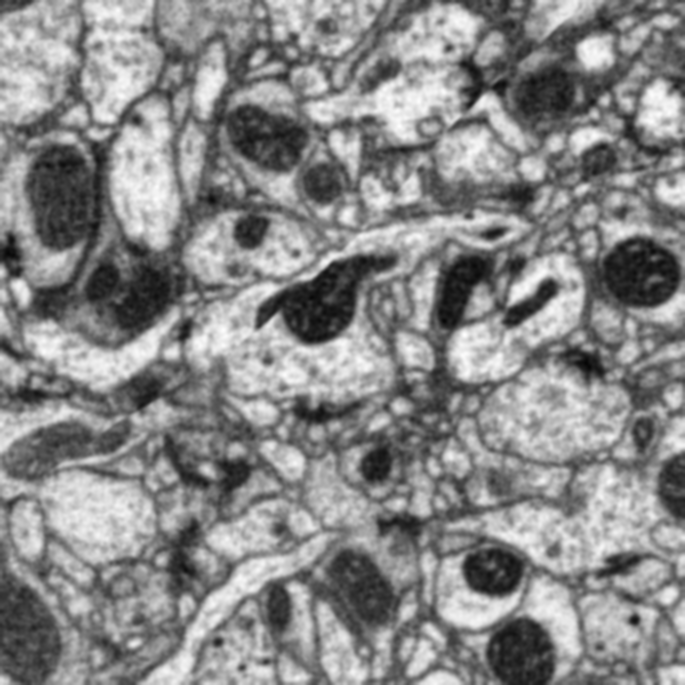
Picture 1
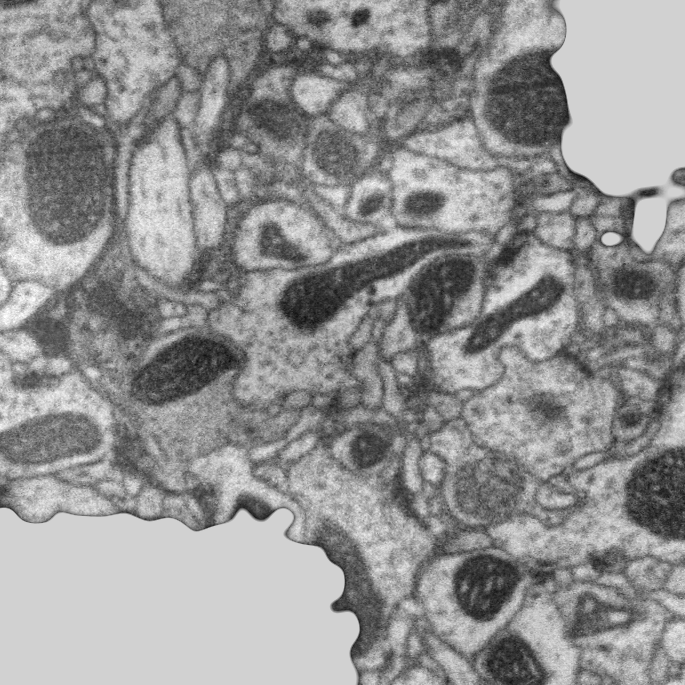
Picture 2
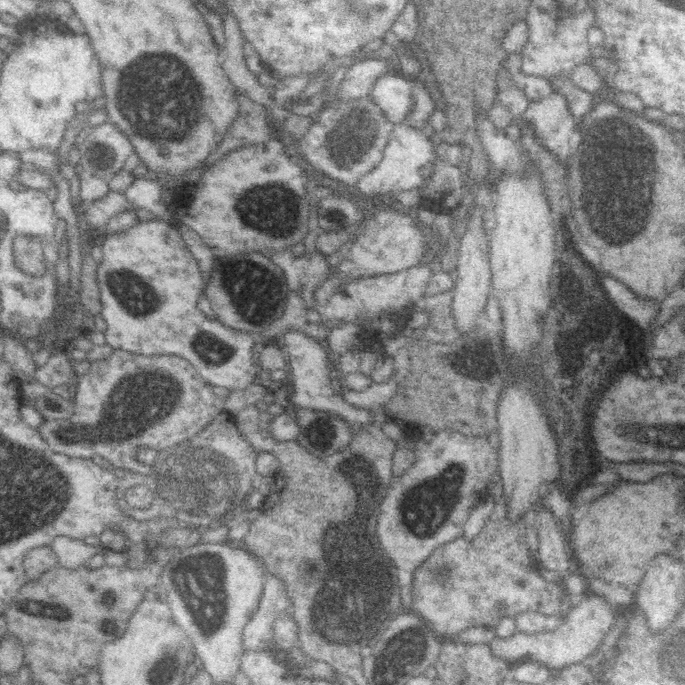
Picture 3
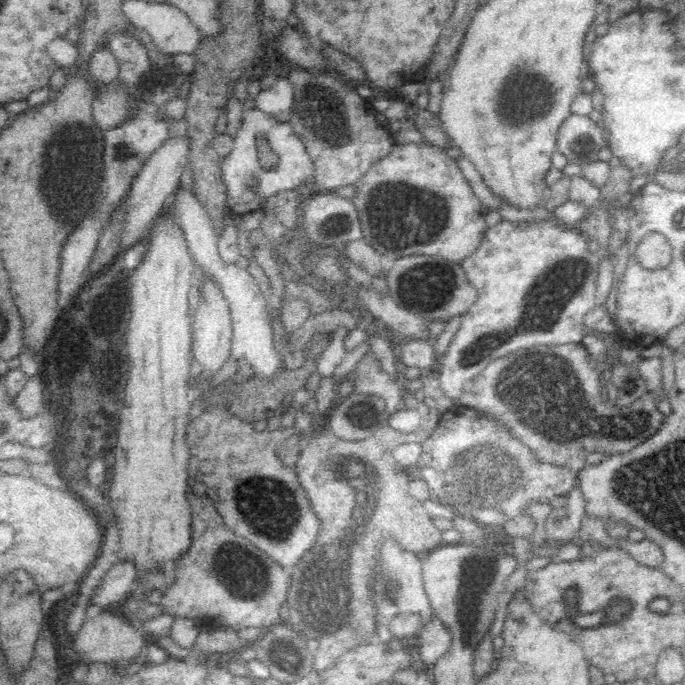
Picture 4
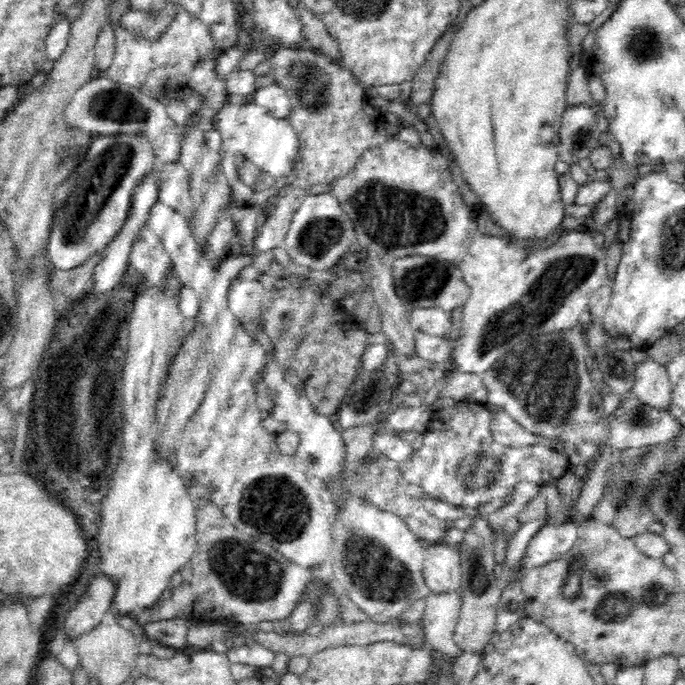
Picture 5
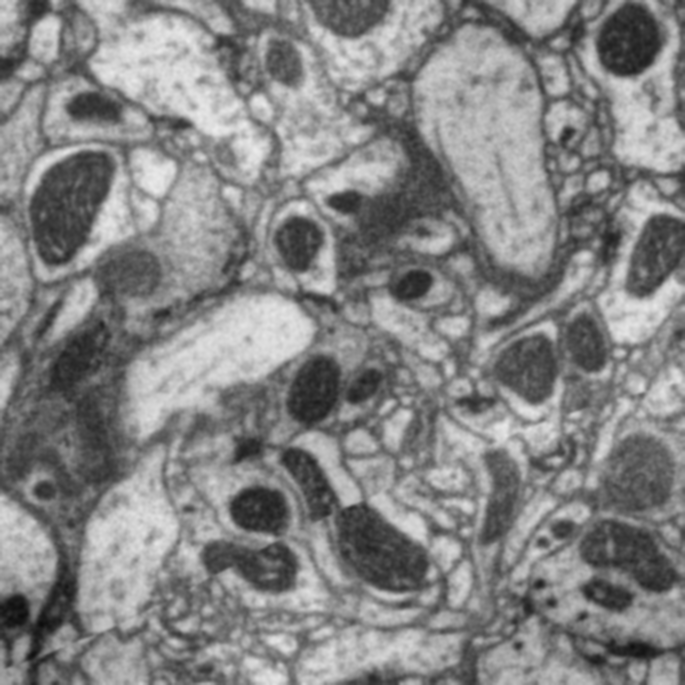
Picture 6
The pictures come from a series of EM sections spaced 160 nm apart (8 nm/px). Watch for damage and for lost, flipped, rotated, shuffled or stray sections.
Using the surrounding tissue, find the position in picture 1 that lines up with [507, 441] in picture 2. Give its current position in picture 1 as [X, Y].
[519, 431]

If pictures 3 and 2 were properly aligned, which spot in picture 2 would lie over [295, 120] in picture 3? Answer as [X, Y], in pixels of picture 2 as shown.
[389, 120]

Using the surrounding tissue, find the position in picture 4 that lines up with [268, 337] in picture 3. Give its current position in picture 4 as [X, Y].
[416, 337]

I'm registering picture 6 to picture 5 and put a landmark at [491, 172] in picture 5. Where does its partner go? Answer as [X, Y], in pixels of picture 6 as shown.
[480, 176]

